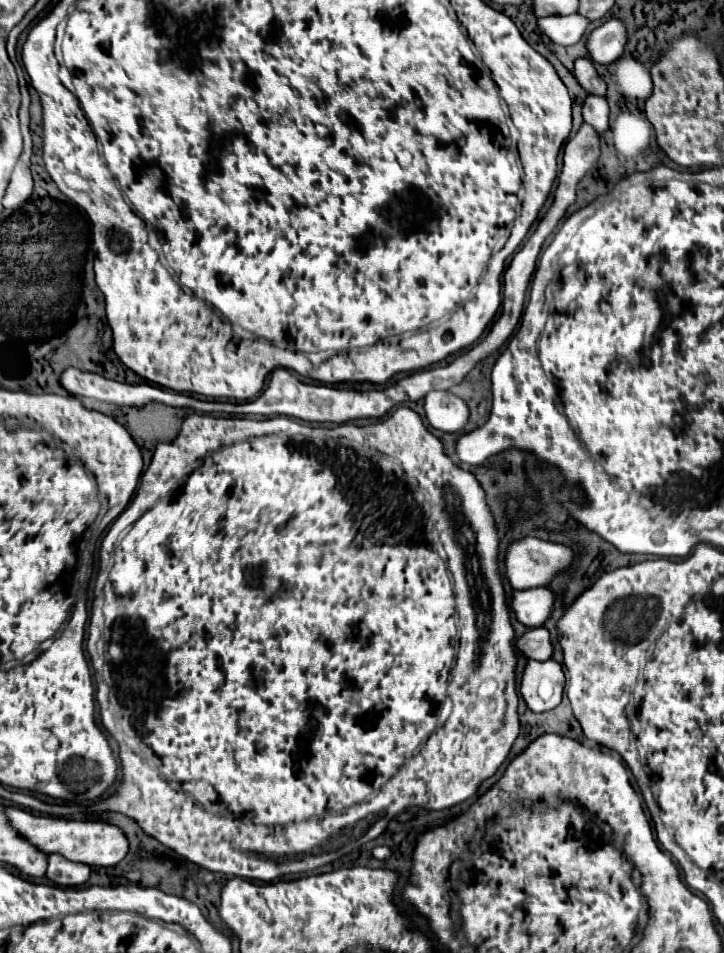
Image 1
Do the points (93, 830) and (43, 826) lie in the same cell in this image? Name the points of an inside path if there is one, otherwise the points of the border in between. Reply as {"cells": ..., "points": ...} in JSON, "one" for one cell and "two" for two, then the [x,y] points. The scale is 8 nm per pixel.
{"cells":"one","points":[[76,828]]}

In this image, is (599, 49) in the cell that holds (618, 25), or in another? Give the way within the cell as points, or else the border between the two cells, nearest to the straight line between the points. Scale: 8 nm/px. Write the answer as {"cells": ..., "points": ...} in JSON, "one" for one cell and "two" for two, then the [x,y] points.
{"cells":"one","points":[[602,33]]}

